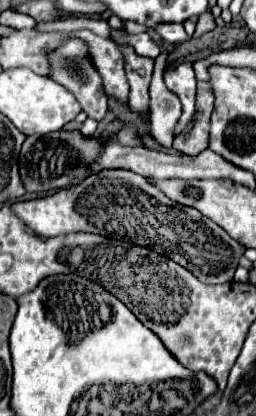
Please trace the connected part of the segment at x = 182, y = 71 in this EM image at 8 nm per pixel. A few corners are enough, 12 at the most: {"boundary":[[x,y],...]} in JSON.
{"boundary":[[192,62],[164,70],[164,82],[182,102],[174,136],[194,116],[196,76]]}

